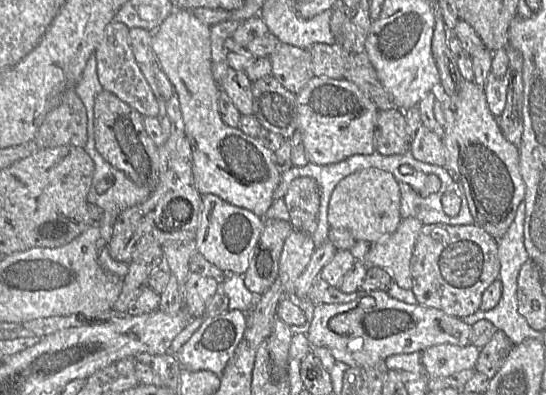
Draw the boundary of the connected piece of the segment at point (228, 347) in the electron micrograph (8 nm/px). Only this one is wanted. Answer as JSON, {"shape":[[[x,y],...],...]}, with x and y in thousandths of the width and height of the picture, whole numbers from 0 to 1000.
{"shape":[[[418,785],[377,805],[348,858],[319,894],[333,932],[359,942],[379,937],[407,949],[454,828],[454,795],[438,785]]]}

